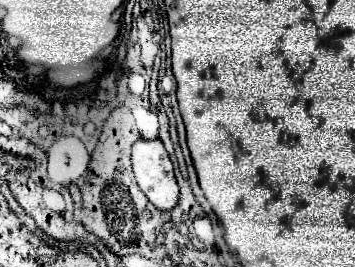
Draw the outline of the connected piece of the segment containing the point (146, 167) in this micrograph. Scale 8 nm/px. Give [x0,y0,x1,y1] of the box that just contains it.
[132,139,180,211]

